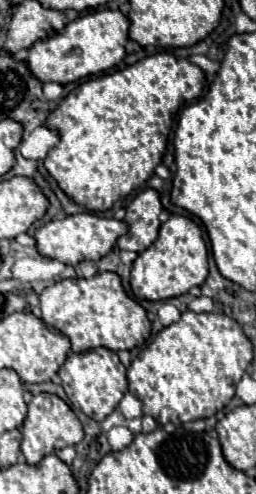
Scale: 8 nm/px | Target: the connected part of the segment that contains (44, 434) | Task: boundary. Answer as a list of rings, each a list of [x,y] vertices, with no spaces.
[[[37,394],[29,402],[29,412],[23,422],[23,444],[21,452],[27,464],[39,464],[47,454],[55,454],[65,446],[75,446],[83,440],[83,424],[79,422],[77,414],[57,396],[57,394]]]

